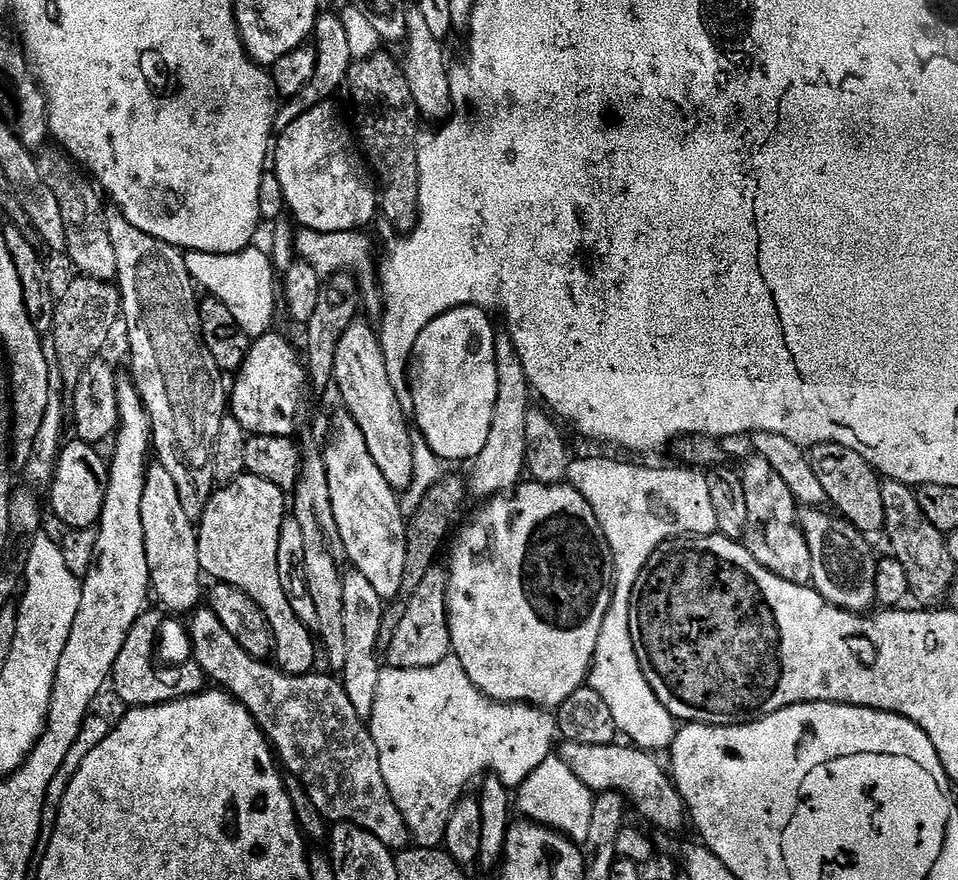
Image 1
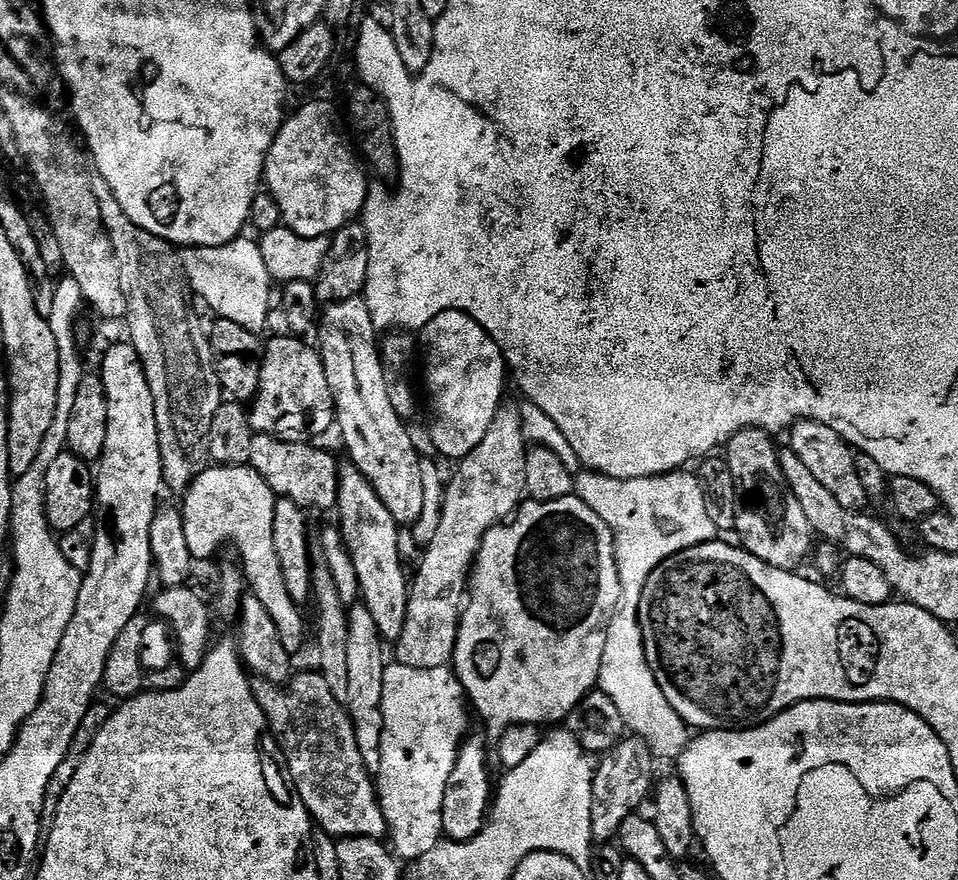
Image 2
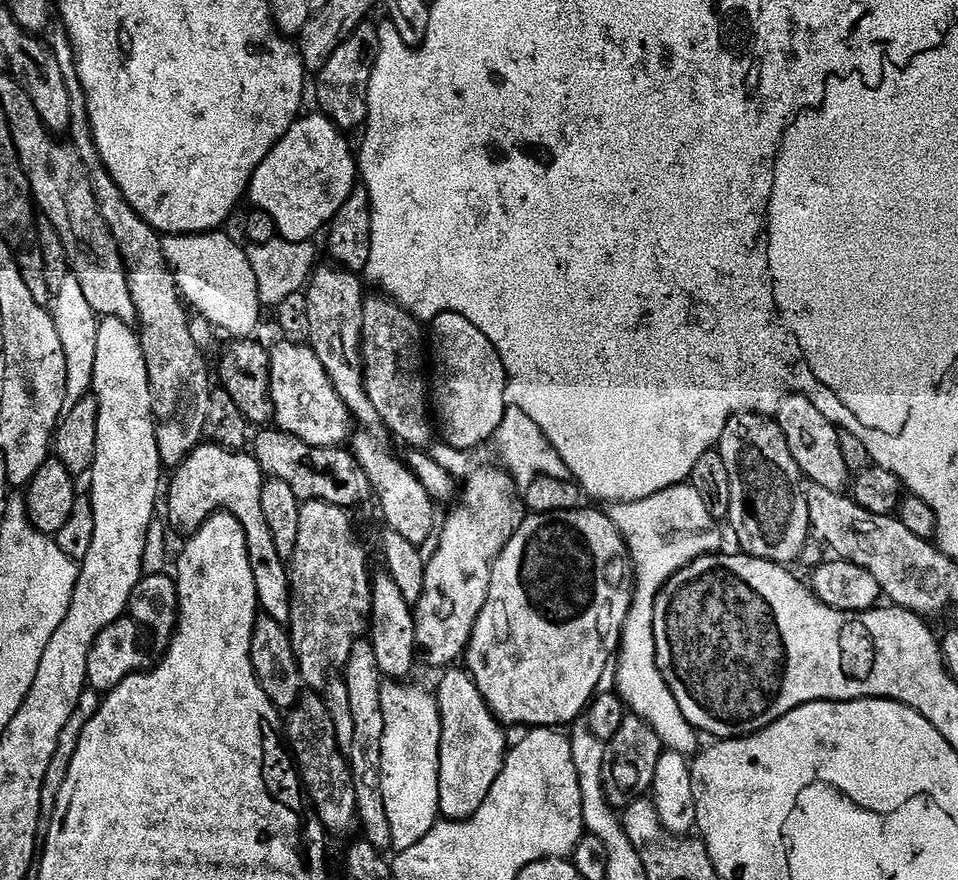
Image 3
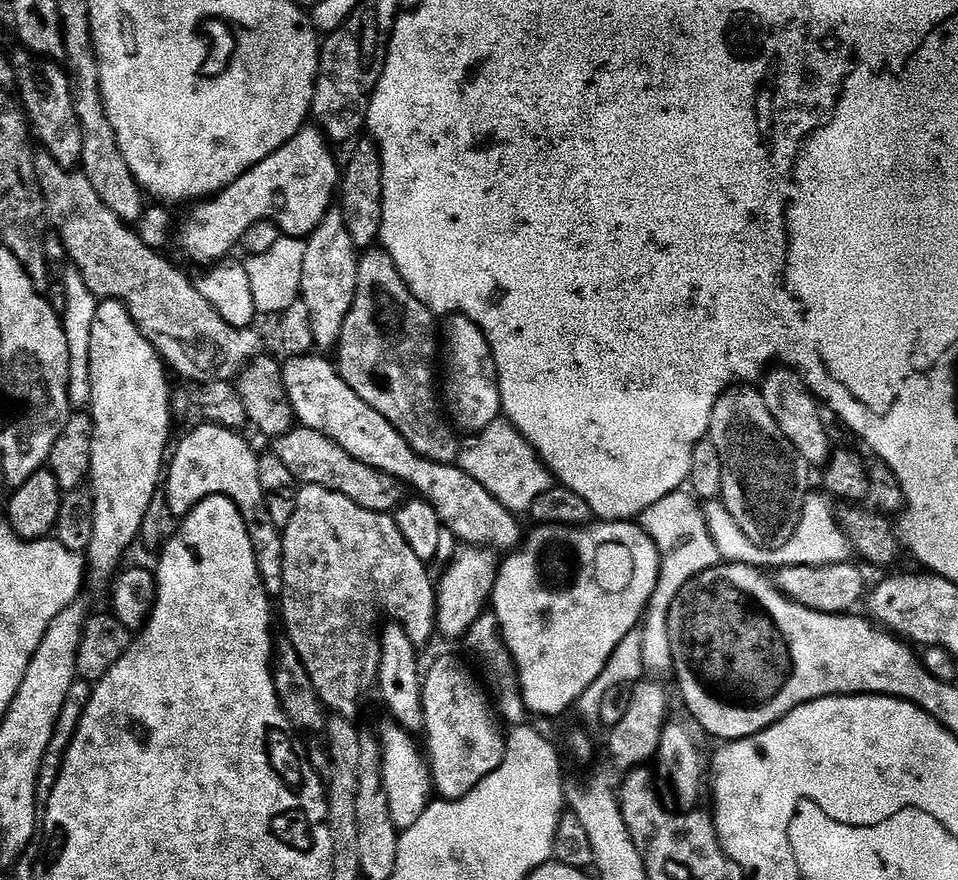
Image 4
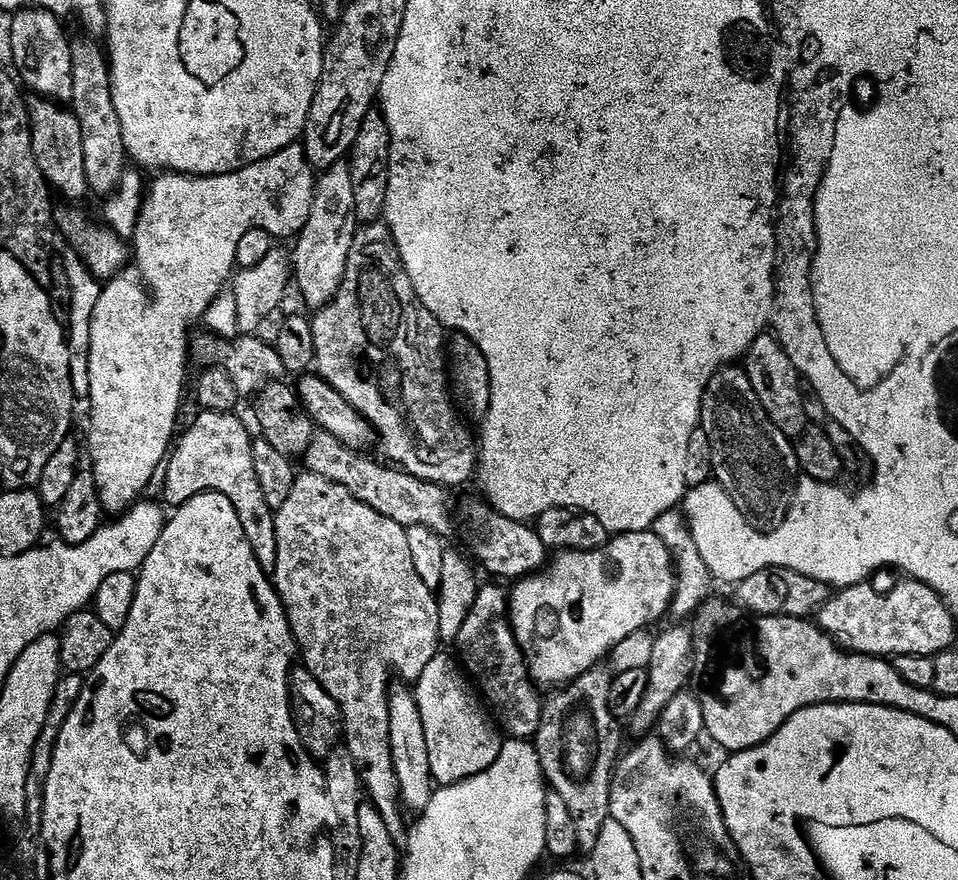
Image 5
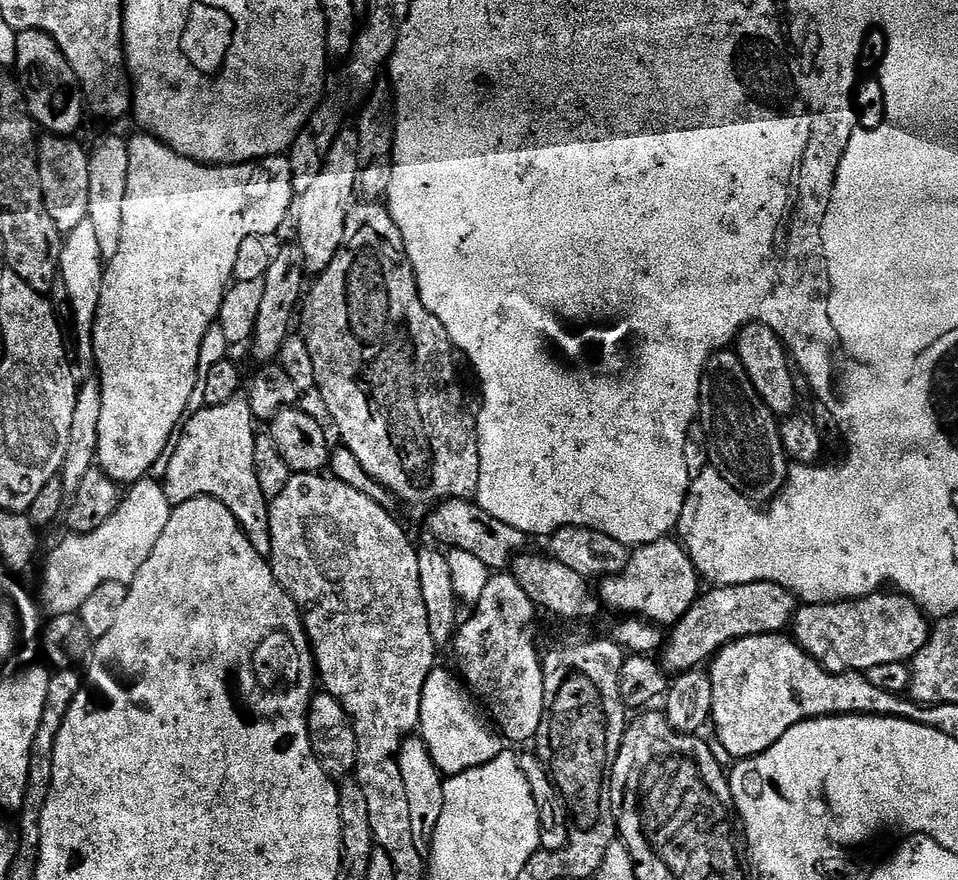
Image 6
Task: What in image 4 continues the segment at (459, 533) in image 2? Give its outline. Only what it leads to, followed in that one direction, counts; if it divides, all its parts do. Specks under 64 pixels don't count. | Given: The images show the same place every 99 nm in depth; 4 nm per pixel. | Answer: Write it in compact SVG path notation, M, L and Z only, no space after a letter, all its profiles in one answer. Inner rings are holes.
M464 546L448 564L436 589L436 632L448 640L459 641L486 611L486 601L496 585L498 556L487 548ZM497 559L497 560L496 560Z

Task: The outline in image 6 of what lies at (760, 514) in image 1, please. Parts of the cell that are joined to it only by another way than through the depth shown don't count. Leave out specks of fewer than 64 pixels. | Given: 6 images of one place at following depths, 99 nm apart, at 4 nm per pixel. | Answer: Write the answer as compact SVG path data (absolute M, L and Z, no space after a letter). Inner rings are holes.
M717 350L706 362L700 383L698 423L704 427L704 433L708 436L708 458L711 467L717 472L721 472L727 480L745 493L751 494L757 501L772 502L783 493L790 461L782 446L778 417L768 409L766 402L762 402L762 398L758 398L750 383L750 374L746 374L746 366L742 366L735 351Z

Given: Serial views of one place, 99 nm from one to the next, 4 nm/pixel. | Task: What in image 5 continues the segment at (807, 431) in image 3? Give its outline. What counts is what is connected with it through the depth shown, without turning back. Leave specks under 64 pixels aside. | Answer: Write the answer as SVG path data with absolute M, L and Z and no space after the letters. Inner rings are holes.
M761 334L748 348L742 367L748 373L750 386L754 386L754 394L758 394L758 402L762 402L762 410L770 414L770 422L774 422L774 426L789 438L799 438L810 426L799 385L801 374L779 339L772 334Z

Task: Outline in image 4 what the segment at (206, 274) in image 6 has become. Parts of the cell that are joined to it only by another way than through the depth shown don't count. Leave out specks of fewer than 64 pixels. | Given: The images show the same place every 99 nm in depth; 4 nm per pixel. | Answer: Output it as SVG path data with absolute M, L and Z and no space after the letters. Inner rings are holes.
M316 126L301 128L290 142L286 142L270 158L258 162L242 178L238 178L228 188L223 188L215 196L199 201L196 208L180 224L180 248L196 264L212 266L225 259L224 252L239 245L244 239L246 230L254 226L254 222L272 220L279 226L281 233L286 236L298 236L306 238L322 222L324 215L333 207L338 196L340 178L342 175L341 165L336 165L336 156L332 153L333 145L327 136ZM100 300L94 326L90 326L94 538L90 538L86 553L86 576L91 583L113 583L125 563L128 547L139 541L150 500L161 487L169 451L168 435L172 432L172 396L168 393L167 375L164 361L138 330L123 302Z

